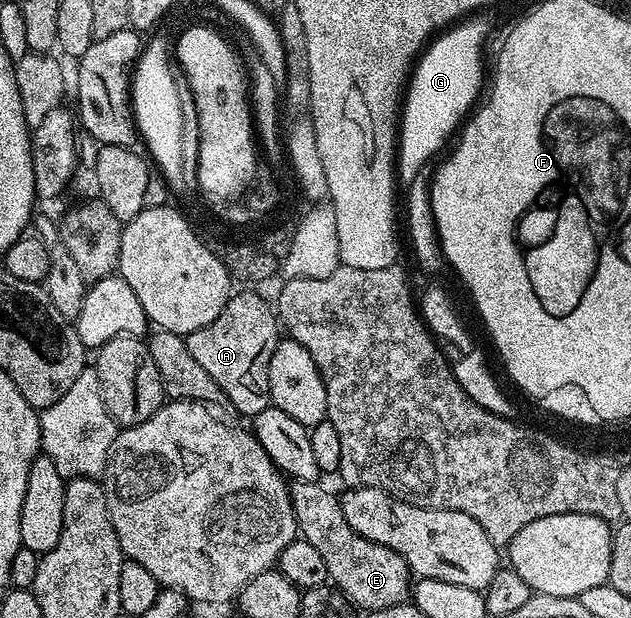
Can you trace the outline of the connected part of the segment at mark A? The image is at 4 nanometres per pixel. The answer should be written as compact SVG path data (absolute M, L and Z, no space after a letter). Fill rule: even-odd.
M234 292L210 325L199 327L199 331L191 331L184 338L192 358L219 385L226 402L233 404L246 419L270 408L269 368L279 340L277 329L279 333L279 318L270 302L268 305L257 293Z

